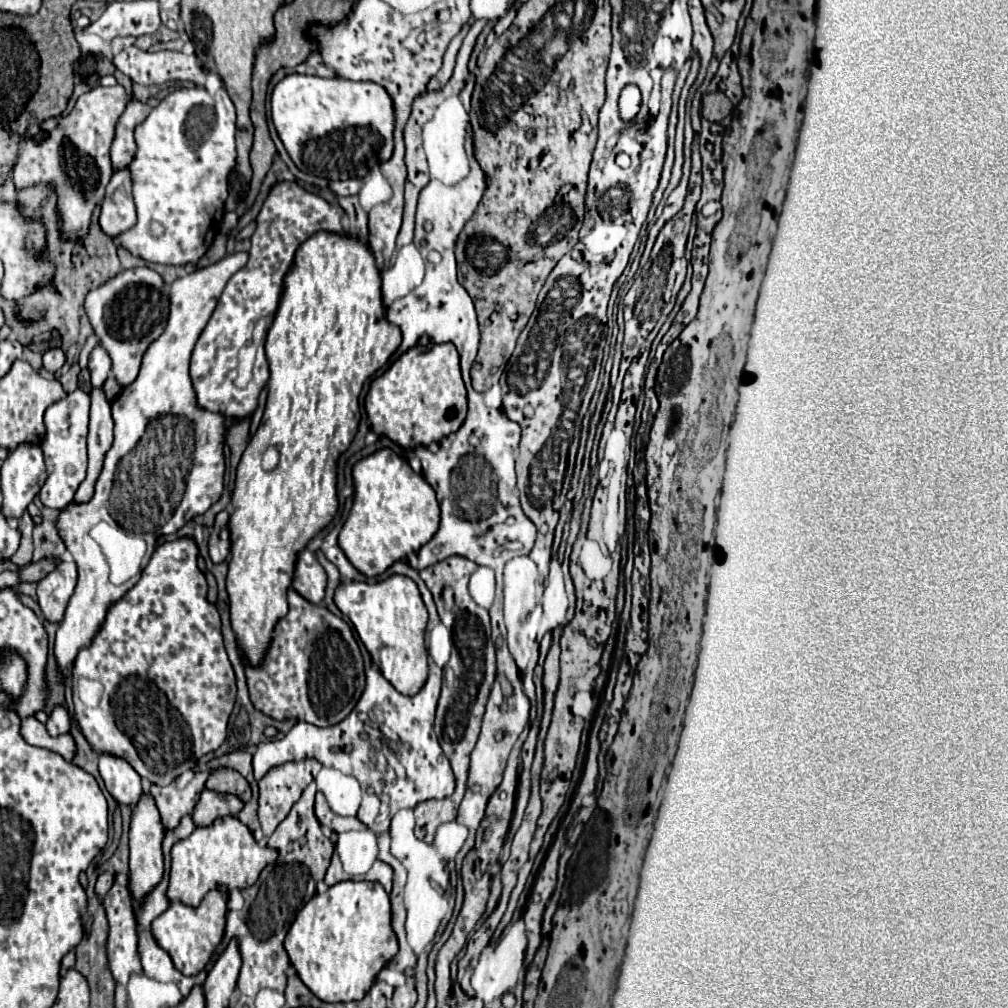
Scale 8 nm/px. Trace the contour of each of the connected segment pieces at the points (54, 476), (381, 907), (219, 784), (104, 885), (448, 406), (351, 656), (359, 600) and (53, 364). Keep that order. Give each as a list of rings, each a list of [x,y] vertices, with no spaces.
[[[78,388],[45,411],[46,436],[42,440],[42,451],[48,476],[38,496],[40,496],[42,504],[48,508],[66,508],[70,504],[70,500],[74,498],[80,482],[86,478],[90,404],[90,396]]]
[[[338,882],[296,914],[284,948],[300,980],[324,1002],[362,1000],[376,974],[398,952],[390,926],[390,898],[380,882]]]
[[[218,768],[210,774],[210,778],[206,780],[206,788],[214,790],[214,792],[222,792],[222,794],[234,794],[238,796],[242,802],[250,800],[250,786],[246,782],[246,778],[232,770],[232,768]]]
[[[110,872],[100,874],[98,880],[96,880],[96,894],[102,898],[102,896],[112,888],[112,884],[114,884],[114,876],[112,876]]]
[[[416,344],[398,356],[386,372],[372,380],[364,398],[366,414],[376,434],[388,436],[406,450],[428,446],[456,432],[466,418],[466,388],[460,374],[460,358],[456,346],[446,344]]]
[[[288,588],[288,614],[276,622],[274,636],[262,664],[252,666],[244,660],[244,672],[250,700],[256,710],[274,720],[294,718],[310,722],[314,726],[332,726],[344,720],[360,700],[366,682],[362,654],[352,634],[352,628],[342,618],[334,616],[326,606],[306,602],[306,598],[302,598],[294,588]]]
[[[392,574],[378,582],[342,582],[334,592],[334,602],[346,614],[372,660],[380,664],[384,678],[406,696],[414,696],[428,678],[428,652],[424,632],[428,612],[412,578]]]
[[[52,348],[44,352],[44,368],[48,372],[56,372],[64,364],[64,352],[60,348]]]

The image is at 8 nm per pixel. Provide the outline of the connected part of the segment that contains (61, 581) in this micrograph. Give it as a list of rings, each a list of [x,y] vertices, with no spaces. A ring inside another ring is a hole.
[[[62,560],[44,580],[38,582],[38,604],[50,622],[60,622],[76,586],[76,564]]]

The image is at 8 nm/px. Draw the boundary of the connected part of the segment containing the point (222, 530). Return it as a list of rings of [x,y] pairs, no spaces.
[[[218,514],[216,518],[208,548],[210,548],[210,558],[214,564],[224,562],[230,554],[230,530],[228,530],[228,518],[224,514]]]

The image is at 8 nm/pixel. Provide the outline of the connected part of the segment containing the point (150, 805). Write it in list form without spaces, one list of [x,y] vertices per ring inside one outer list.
[[[144,792],[132,812],[132,824],[130,824],[130,890],[136,902],[142,900],[162,880],[164,874],[162,840],[164,840],[164,826],[160,822],[156,802],[154,798],[150,798],[150,792]]]

